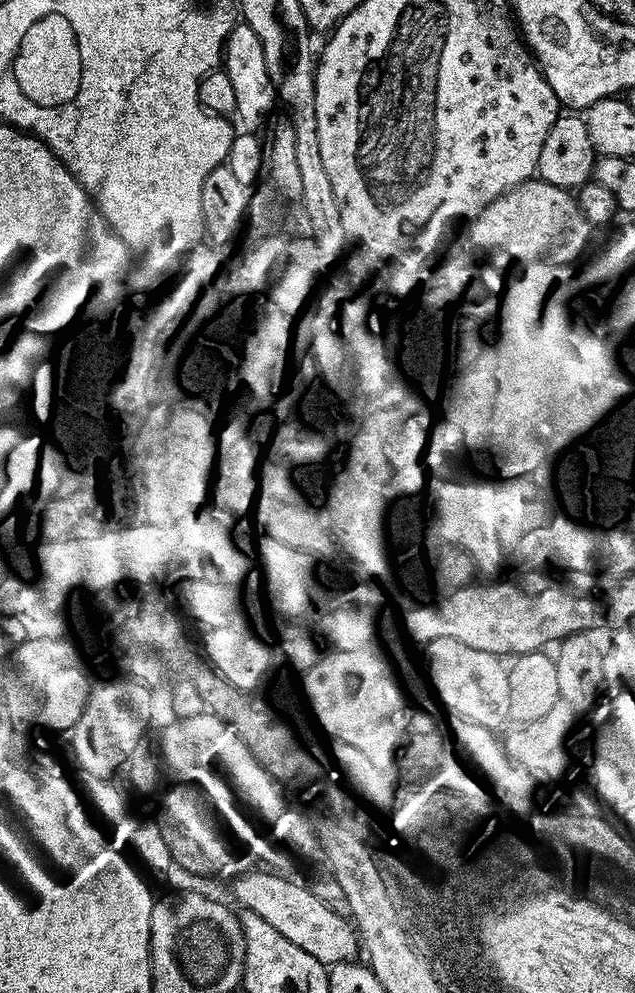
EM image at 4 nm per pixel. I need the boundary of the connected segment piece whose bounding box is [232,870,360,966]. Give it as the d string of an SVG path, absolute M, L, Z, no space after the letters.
M256 870L254 872L248 872L238 877L232 884L232 892L238 903L243 909L258 914L260 918L264 918L266 922L270 923L270 926L277 930L278 933L285 935L290 942L294 943L294 946L299 946L302 950L305 950L308 954L317 958L325 966L331 966L340 963L349 963L352 959L355 959L356 952L359 953L360 944L358 937L355 933L355 927L349 922L348 918L340 917L338 914L330 911L326 907L326 904L322 903L312 890L305 885L302 886L292 880L288 880L282 876L282 874L264 870L268 872L262 872Z

